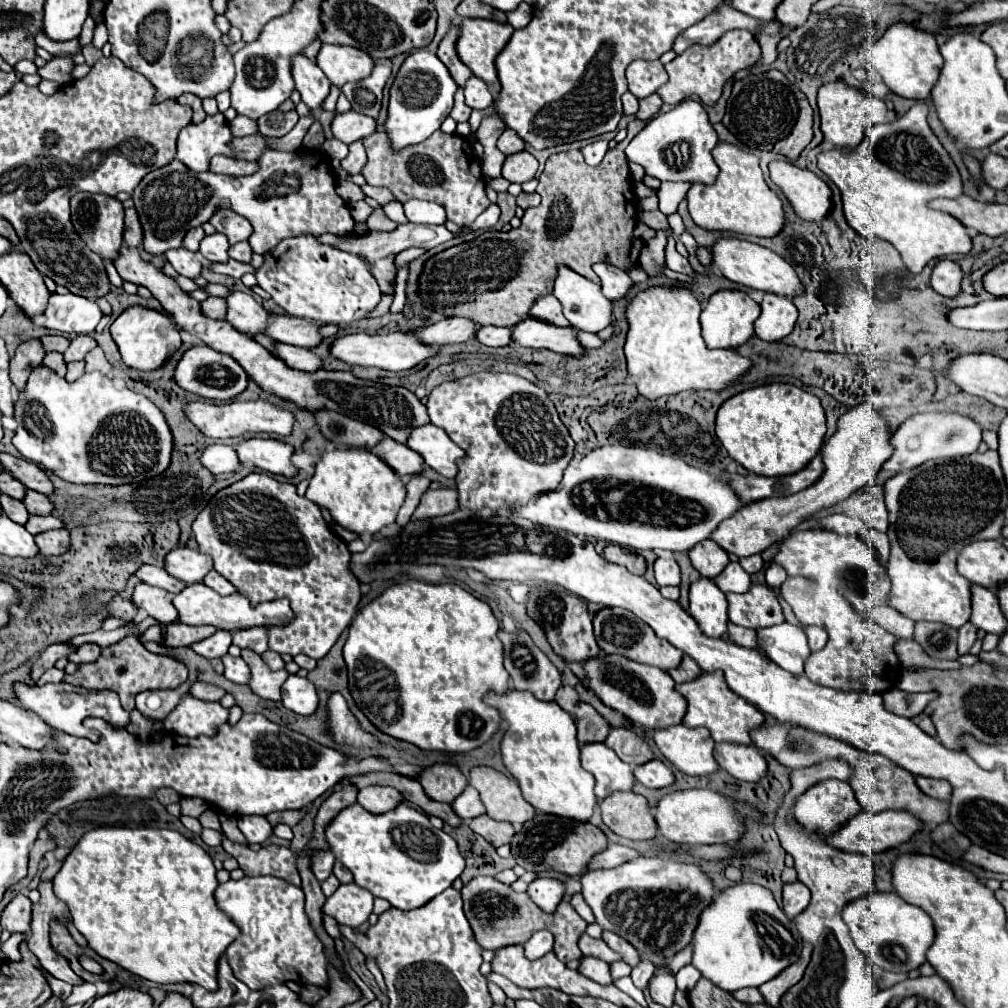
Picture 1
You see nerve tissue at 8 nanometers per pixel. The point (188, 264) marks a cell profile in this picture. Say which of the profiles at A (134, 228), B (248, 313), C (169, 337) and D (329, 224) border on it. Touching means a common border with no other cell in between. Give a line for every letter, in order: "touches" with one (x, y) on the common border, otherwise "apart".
A: apart
B: apart
C: apart
D: touches (172, 248)

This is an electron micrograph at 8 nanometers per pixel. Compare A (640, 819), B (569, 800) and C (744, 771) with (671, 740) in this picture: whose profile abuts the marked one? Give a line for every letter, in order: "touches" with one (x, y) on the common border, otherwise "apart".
A: apart
B: apart
C: touches (714, 756)

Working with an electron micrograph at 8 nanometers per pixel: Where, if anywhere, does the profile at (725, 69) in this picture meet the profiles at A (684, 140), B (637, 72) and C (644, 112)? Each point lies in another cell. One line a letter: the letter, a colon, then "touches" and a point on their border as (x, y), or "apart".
A: touches (690, 99)
B: touches (666, 81)
C: touches (660, 96)

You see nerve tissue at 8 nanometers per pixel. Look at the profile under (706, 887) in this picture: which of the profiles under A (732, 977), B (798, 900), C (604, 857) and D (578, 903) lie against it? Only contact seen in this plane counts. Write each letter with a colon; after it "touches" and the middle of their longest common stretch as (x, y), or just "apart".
A: touches (700, 915)
B: apart
C: touches (615, 866)
D: touches (589, 907)

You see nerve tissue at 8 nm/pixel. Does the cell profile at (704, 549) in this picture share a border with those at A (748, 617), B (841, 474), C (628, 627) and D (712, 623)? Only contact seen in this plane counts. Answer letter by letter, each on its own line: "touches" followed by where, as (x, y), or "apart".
A: apart
B: touches (719, 545)
C: apart
D: touches (706, 577)

